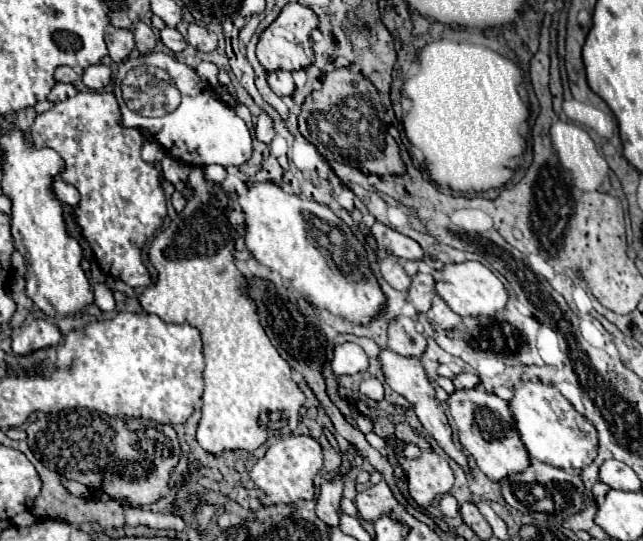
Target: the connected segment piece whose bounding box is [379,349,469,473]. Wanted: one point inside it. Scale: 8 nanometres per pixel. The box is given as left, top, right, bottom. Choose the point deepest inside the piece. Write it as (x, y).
(406, 375)

